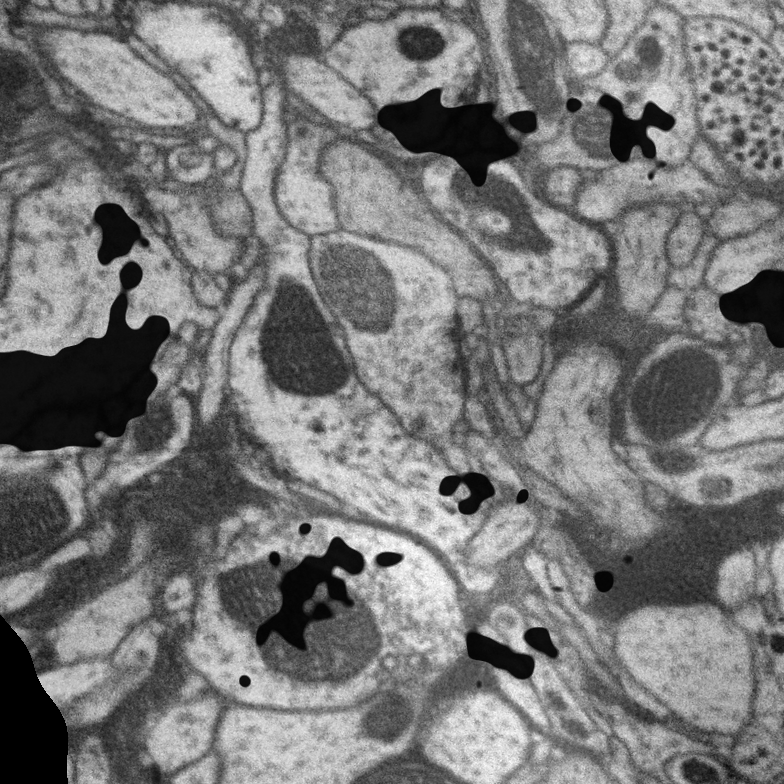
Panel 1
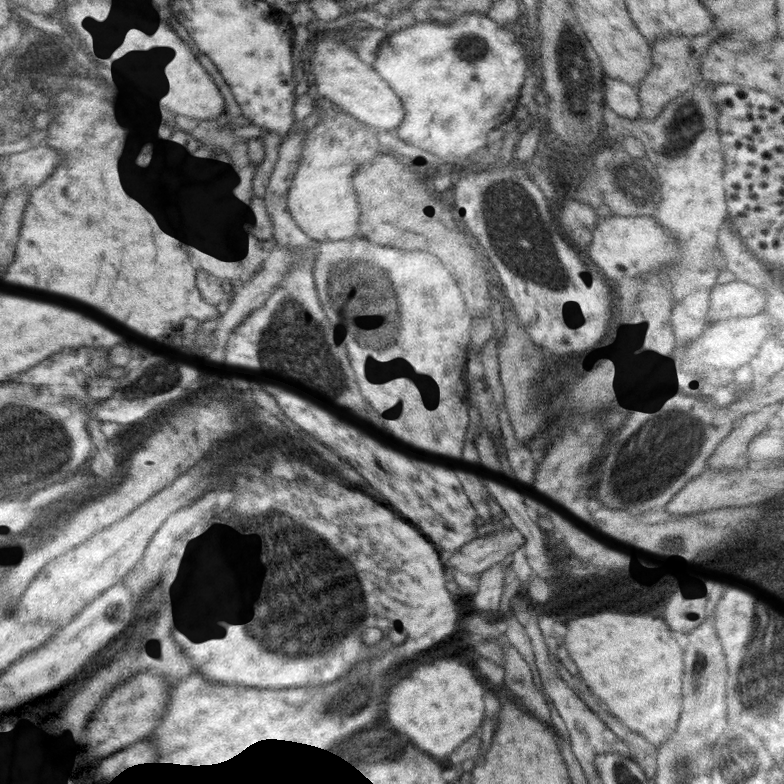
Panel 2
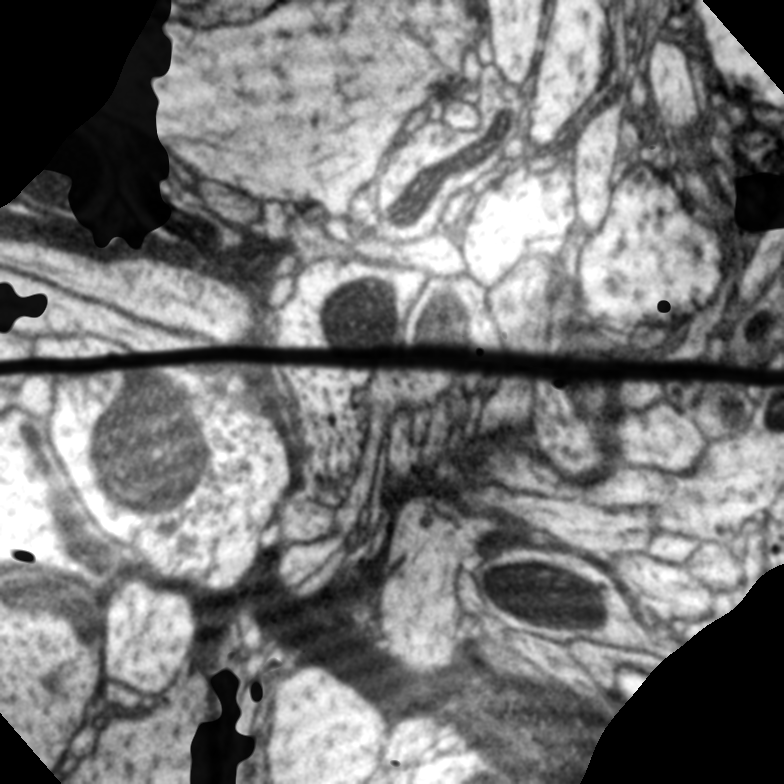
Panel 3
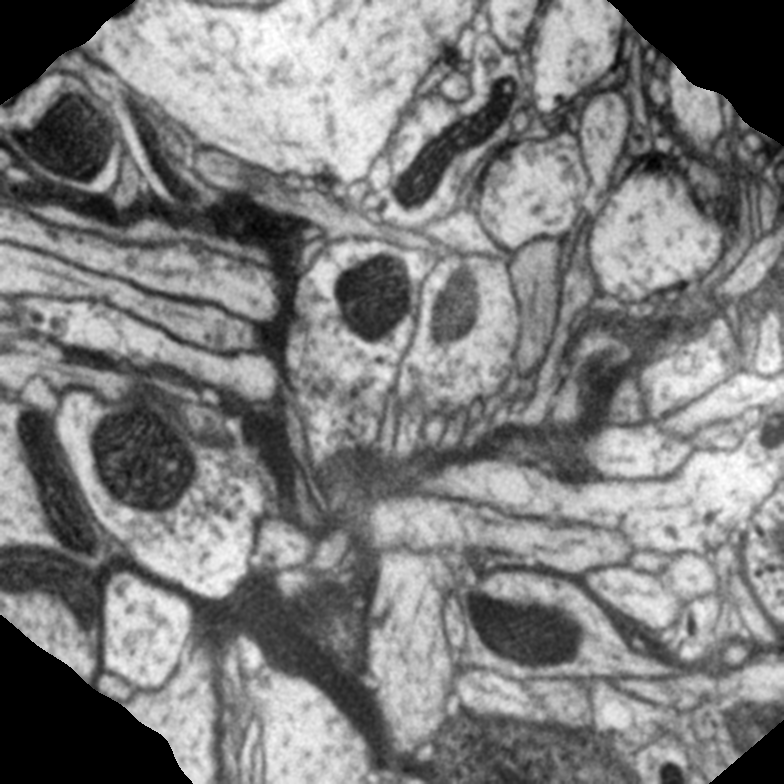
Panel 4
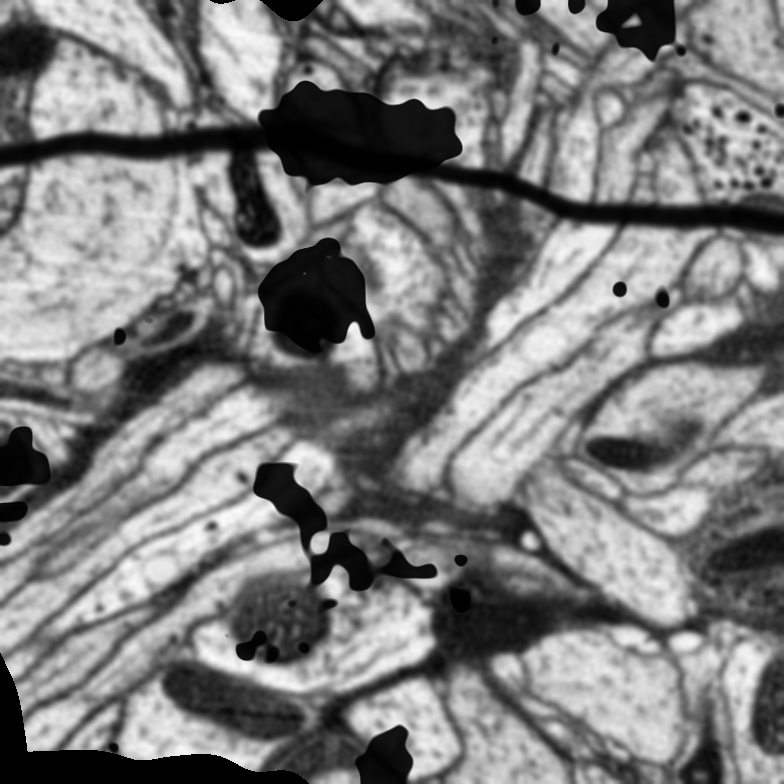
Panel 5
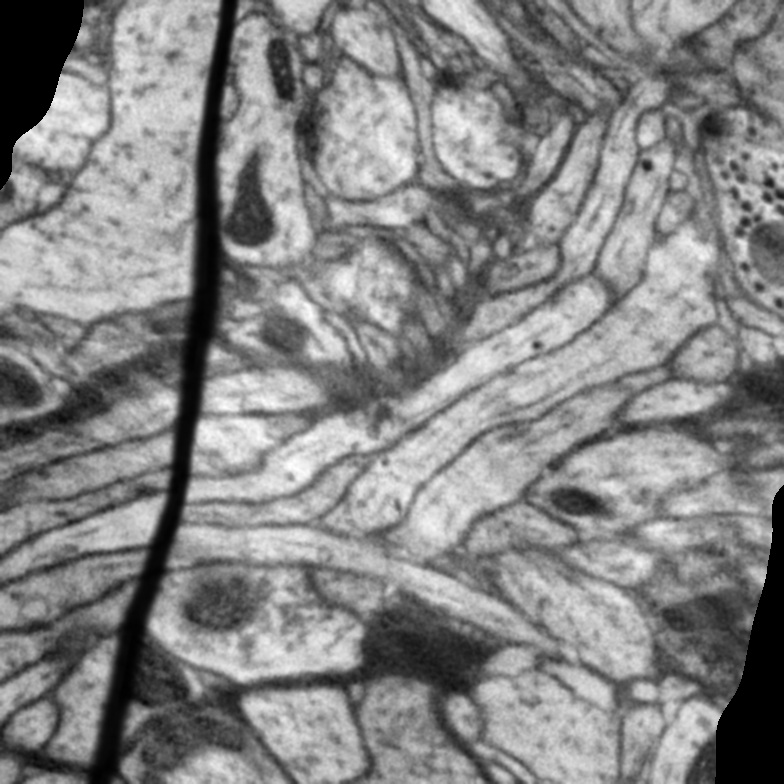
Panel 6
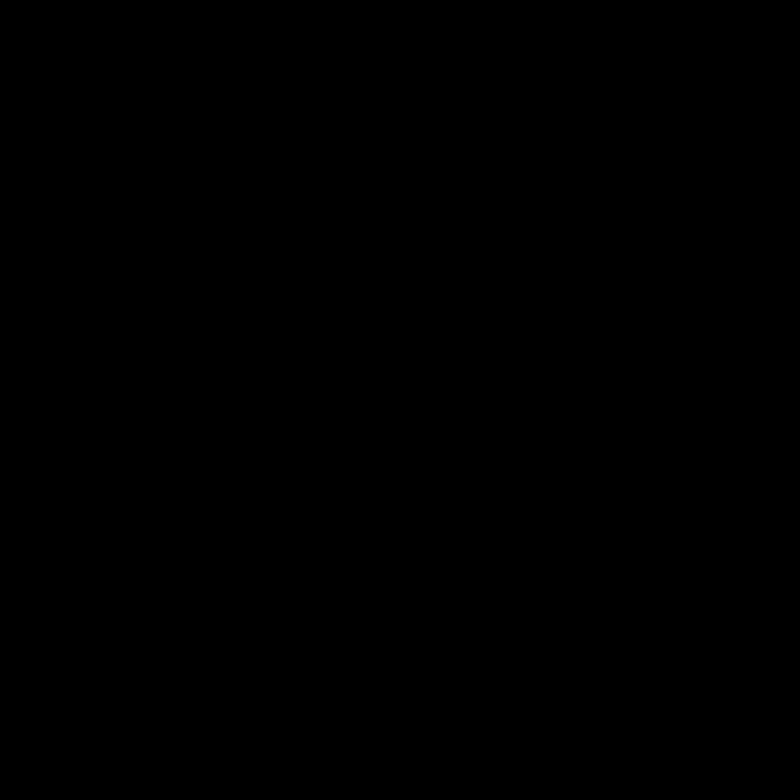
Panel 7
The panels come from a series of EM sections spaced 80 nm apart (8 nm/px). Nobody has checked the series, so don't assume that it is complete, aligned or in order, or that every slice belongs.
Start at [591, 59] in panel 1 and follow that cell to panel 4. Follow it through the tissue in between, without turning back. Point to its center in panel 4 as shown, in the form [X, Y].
[770, 361]

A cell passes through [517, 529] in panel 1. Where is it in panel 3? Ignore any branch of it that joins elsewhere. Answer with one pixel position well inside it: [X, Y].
[310, 522]

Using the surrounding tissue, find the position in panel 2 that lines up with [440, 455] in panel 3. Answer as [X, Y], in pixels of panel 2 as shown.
[494, 454]

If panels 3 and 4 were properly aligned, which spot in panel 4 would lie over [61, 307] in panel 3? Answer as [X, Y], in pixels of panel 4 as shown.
[70, 278]

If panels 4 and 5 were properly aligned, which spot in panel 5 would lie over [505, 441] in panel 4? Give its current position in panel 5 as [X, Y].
[505, 316]

